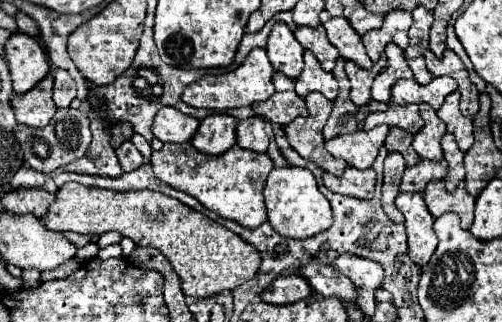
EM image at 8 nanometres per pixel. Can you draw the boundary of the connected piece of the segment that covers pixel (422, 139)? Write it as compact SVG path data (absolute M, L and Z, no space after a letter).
M419 104L421 118L425 120L423 128L413 138L413 150L427 160L441 160L441 138L447 132L445 122L437 116L437 110L433 110L429 104Z

